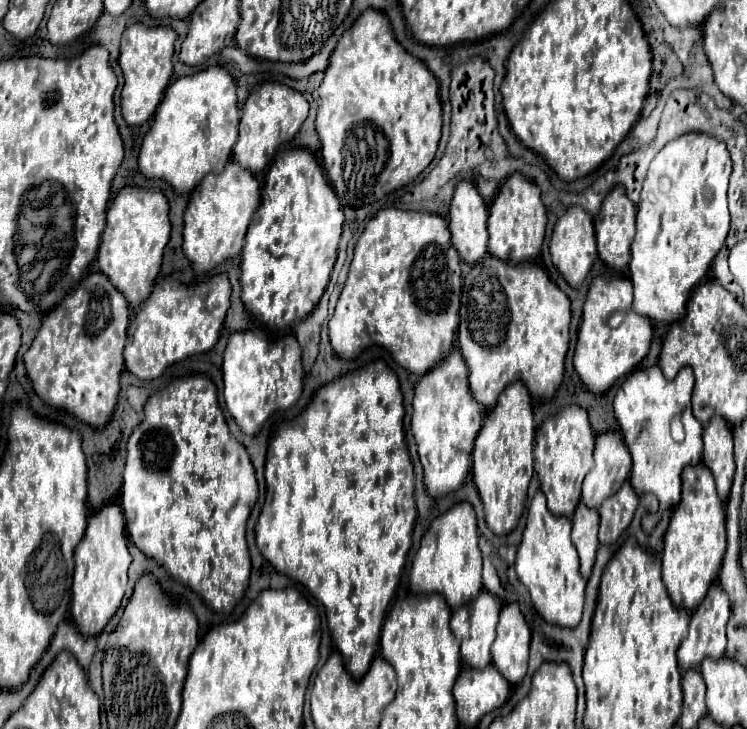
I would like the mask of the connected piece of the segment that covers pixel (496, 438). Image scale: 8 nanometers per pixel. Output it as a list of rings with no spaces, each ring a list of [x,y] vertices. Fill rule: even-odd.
[[[509,384],[493,410],[487,412],[473,448],[473,482],[485,506],[487,526],[497,534],[509,534],[523,512],[527,488],[533,476],[533,406],[525,384]]]

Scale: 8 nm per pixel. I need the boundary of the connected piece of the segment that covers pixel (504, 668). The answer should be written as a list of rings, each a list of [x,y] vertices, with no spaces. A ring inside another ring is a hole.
[[[511,602],[503,606],[497,624],[497,638],[491,646],[491,660],[501,676],[505,676],[511,684],[519,684],[527,672],[529,642],[531,630],[519,604]]]

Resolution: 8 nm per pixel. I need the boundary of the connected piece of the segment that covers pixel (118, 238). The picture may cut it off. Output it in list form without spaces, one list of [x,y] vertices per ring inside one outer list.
[[[125,186],[109,202],[107,226],[101,236],[97,262],[101,272],[129,300],[131,306],[139,306],[149,296],[161,270],[163,248],[169,242],[169,232],[169,204],[161,190]]]

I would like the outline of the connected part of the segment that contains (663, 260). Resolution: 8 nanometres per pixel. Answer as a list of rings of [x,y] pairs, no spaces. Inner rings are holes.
[[[697,132],[677,138],[649,164],[637,204],[637,234],[629,262],[635,288],[633,312],[661,324],[683,318],[691,290],[707,274],[729,232],[727,184],[731,158],[725,142]]]

